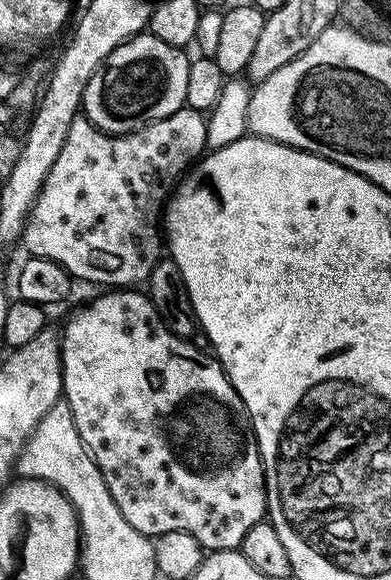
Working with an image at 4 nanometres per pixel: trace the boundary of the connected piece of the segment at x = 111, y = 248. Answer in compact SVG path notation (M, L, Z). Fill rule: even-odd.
M184 106L180 111L171 113L171 117L148 123L126 135L108 135L106 131L99 130L91 120L84 117L71 121L71 129L67 129L67 141L63 141L63 149L59 149L59 157L55 157L55 165L51 165L39 197L31 209L29 220L25 222L23 244L25 243L26 249L29 250L28 254L35 259L50 259L63 265L63 269L67 269L67 273L77 281L86 279L89 283L109 283L105 285L113 289L129 289L134 285L144 284L149 278L151 269L155 269L157 260L163 255L163 235L159 230L159 224L163 219L163 208L179 180L202 158L206 150L205 120L206 116L202 112Z

